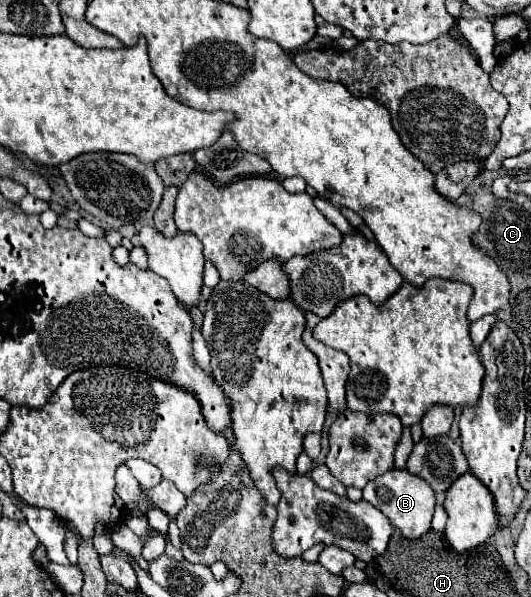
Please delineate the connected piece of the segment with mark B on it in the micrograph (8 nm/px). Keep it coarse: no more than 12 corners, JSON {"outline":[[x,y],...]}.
{"outline":[[405,469],[369,481],[363,499],[407,539],[431,527],[435,493]]}

